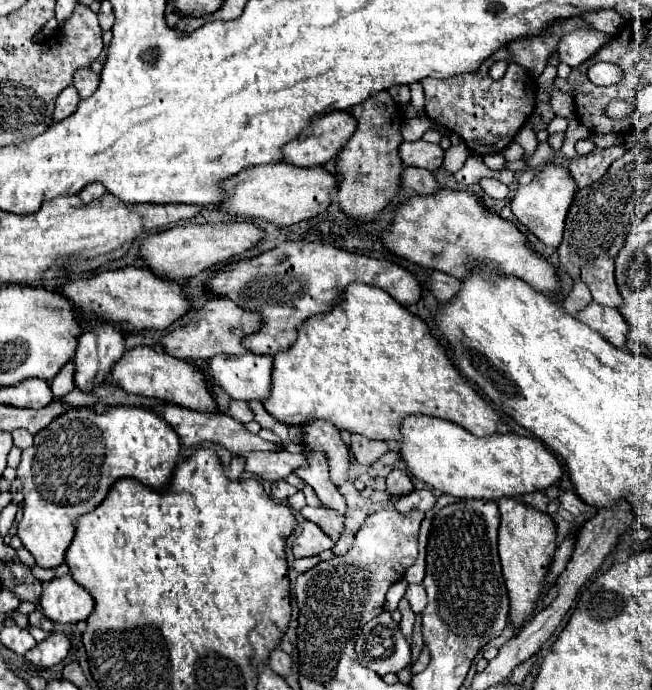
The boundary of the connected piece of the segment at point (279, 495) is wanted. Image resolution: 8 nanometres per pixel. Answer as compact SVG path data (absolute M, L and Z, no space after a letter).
M285 480L271 484L271 496L273 496L275 500L279 500L279 502L285 502L285 500L287 500L289 496L293 496L295 492L297 492L297 488L291 486L291 484L285 482Z

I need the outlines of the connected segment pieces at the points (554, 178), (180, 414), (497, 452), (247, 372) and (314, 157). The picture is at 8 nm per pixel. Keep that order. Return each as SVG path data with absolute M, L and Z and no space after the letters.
M549 164L541 174L537 174L527 186L519 186L517 194L511 200L511 210L515 218L533 234L537 236L545 246L559 246L563 238L563 226L565 226L565 216L567 210L573 202L575 194L575 180L571 174L555 164Z
M165 404L165 412L161 410L159 414L181 436L185 446L195 446L195 444L201 444L201 442L215 442L215 444L221 444L223 448L227 448L229 452L233 452L237 456L243 456L243 454L253 452L253 450L267 450L267 452L281 450L281 446L267 442L267 440L259 438L257 434L251 434L239 420L235 420L233 416L229 416L225 412L199 412L199 410L179 408L175 404Z
M415 414L405 416L399 430L401 440L397 442L397 450L409 474L429 488L455 498L499 500L503 496L521 496L549 488L563 474L557 458L539 440L519 434L495 432L487 438L477 438L449 420Z
M245 352L241 356L219 354L207 360L209 378L233 400L263 400L271 388L271 356Z
M329 112L313 120L297 140L281 148L283 160L293 166L321 166L337 156L355 132L355 120L347 112Z

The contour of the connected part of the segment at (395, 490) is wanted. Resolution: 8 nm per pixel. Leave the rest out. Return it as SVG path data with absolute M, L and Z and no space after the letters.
M391 470L389 476L387 476L387 492L391 496L405 496L405 494L411 494L413 490L413 484L411 484L411 478L405 470Z

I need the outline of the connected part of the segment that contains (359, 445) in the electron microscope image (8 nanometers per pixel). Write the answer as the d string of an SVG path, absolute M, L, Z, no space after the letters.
M351 434L351 452L355 456L355 460L359 464L365 464L365 466L371 466L373 462L377 462L377 458L381 454L385 454L389 450L387 442L381 442L381 440L369 440L365 436L359 436L359 434Z

